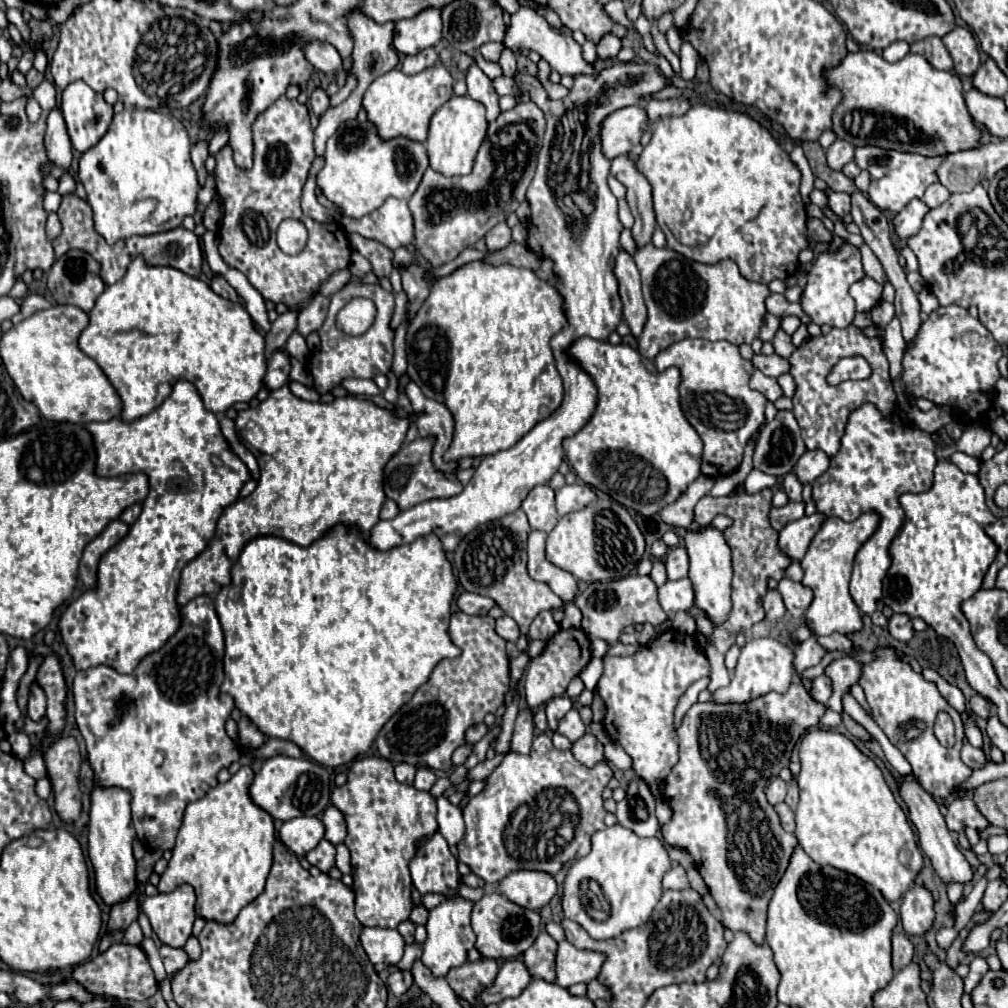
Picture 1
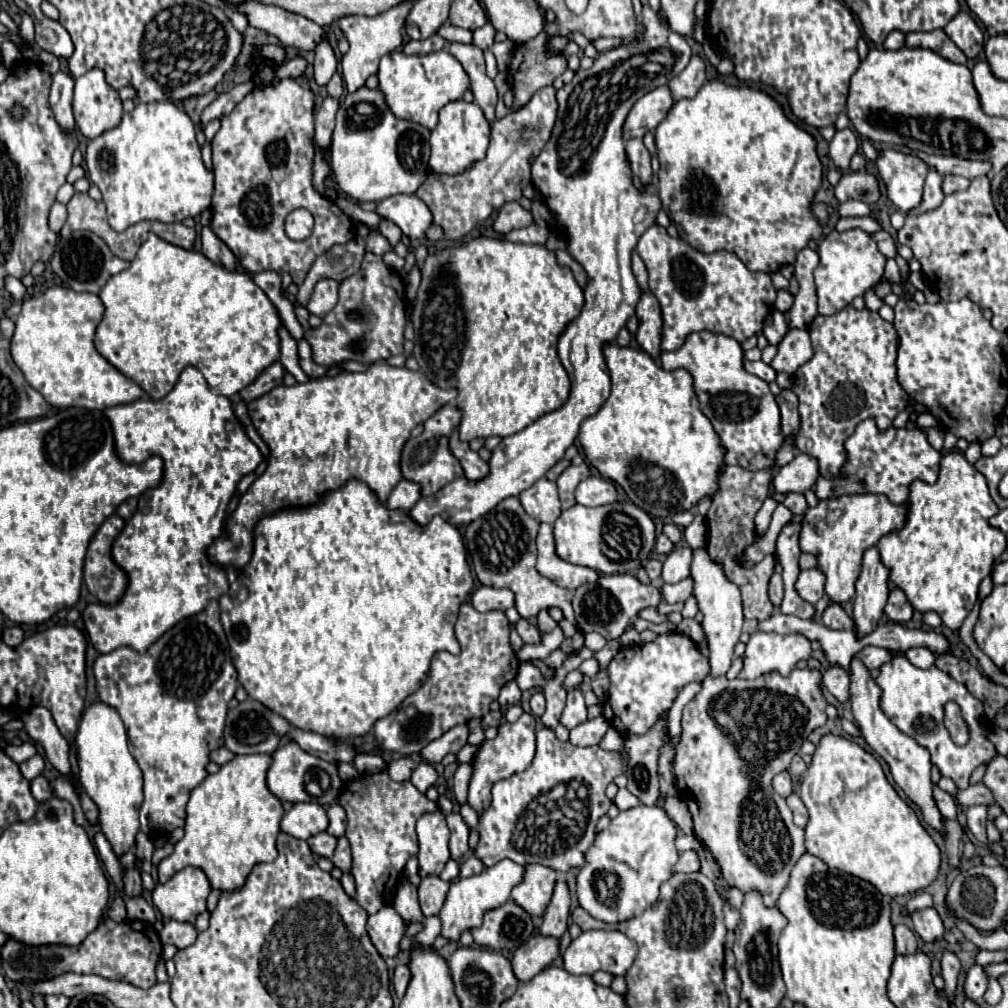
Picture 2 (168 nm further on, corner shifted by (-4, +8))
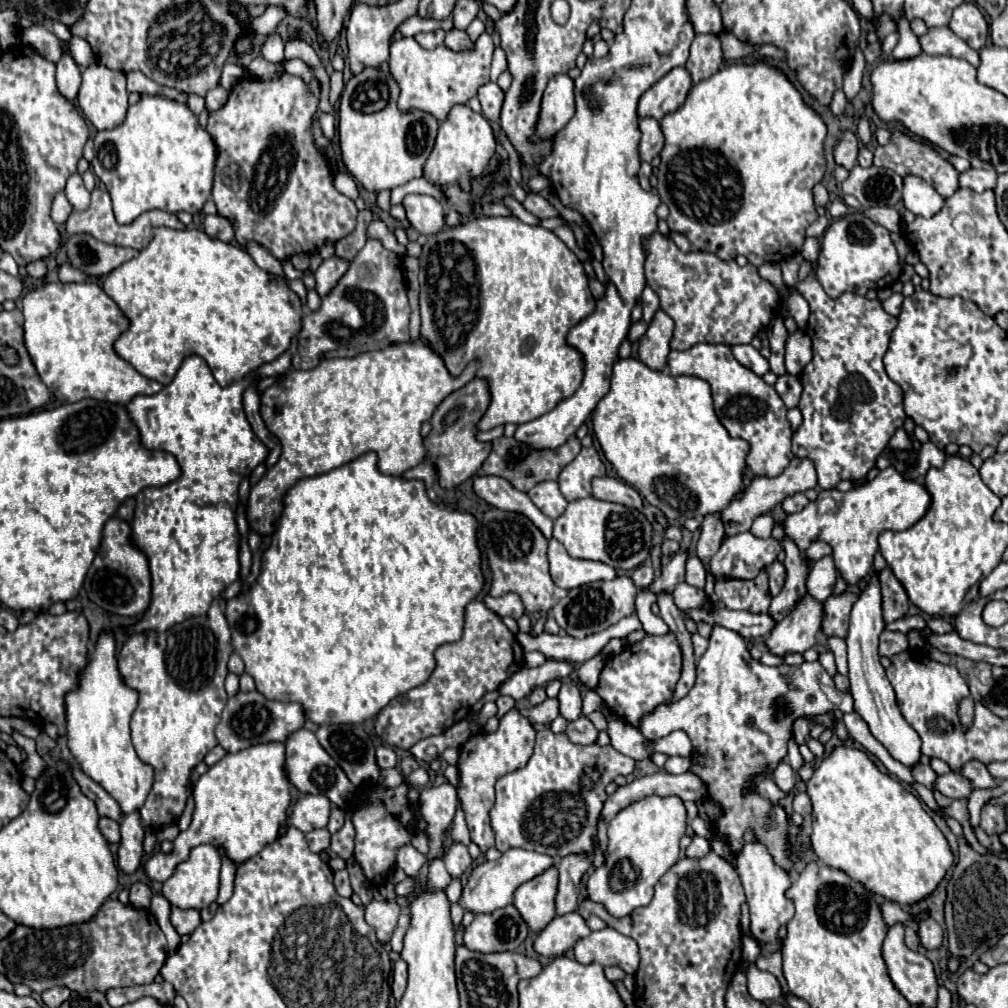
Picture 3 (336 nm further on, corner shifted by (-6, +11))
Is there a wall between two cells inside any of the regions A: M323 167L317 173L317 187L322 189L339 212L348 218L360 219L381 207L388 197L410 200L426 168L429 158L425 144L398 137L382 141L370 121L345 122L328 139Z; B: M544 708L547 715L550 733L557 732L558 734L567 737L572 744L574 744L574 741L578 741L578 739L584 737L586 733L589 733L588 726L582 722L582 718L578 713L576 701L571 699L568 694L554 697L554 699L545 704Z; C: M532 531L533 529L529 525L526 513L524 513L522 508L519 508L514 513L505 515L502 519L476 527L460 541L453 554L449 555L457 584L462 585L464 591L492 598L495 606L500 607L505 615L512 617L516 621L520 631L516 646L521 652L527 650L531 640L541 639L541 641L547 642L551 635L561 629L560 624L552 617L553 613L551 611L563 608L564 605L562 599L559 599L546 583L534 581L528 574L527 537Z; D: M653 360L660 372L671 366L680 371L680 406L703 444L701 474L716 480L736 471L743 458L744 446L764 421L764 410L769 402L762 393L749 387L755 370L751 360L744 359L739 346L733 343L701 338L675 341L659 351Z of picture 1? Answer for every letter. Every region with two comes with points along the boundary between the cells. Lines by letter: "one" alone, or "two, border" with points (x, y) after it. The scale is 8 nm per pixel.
A: one
B: two, border (575, 705), (558, 722), (555, 731)
C: two, border (551, 610), (542, 610), (531, 621), (527, 633), (529, 641)
D: one

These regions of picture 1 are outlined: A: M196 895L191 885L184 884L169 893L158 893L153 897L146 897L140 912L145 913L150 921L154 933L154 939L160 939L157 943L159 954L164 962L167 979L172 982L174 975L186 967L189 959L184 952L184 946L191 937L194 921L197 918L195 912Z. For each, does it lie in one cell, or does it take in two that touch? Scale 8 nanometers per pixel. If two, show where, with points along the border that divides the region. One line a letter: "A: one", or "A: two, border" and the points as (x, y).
A: two, border (158, 945), (162, 943), (175, 948), (183, 948)

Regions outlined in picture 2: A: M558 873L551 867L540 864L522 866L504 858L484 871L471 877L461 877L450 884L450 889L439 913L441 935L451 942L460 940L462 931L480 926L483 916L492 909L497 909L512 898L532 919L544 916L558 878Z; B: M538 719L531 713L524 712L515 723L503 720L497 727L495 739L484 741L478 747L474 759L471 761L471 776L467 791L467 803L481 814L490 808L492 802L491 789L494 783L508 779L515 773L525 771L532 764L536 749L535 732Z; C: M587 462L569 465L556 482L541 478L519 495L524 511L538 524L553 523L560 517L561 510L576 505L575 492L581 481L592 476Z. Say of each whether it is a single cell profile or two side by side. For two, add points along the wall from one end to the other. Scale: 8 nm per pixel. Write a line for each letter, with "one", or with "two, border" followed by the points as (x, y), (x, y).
A: two, border (525, 866), (521, 881), (510, 892), (511, 897)
B: one
C: two, border (556, 482), (558, 496), (561, 509)

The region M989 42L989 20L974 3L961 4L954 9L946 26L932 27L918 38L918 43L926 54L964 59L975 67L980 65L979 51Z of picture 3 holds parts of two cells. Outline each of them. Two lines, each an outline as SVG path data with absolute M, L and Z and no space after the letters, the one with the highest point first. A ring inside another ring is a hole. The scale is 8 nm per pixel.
M963 3L954 9L947 25L956 36L976 51L980 51L990 42L989 20L974 3Z
M948 25L928 29L918 38L918 43L926 54L952 56L964 59L975 67L980 65L979 51L970 48Z

